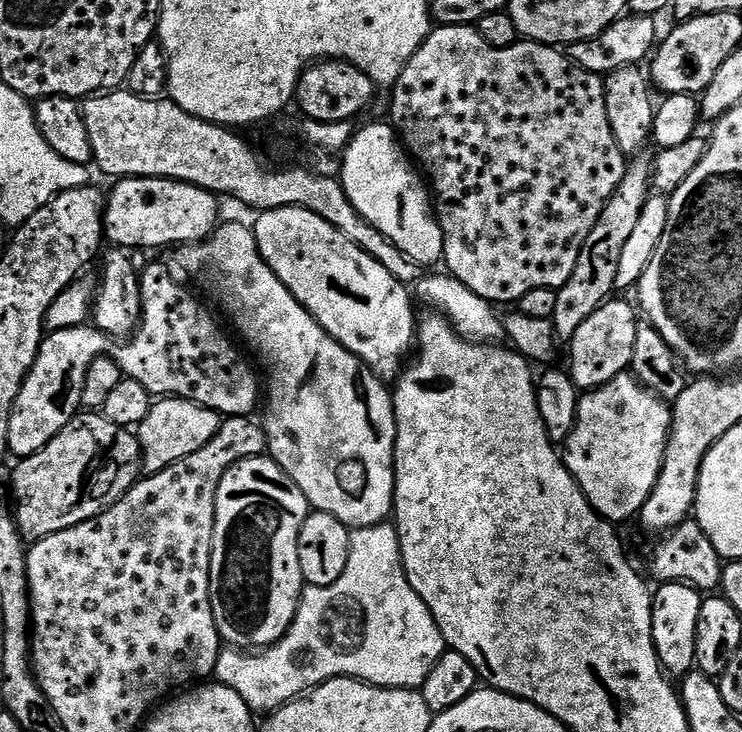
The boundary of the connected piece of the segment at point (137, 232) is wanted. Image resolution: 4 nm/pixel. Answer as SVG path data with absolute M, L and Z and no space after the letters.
M141 176L139 178L120 178L106 196L106 240L109 245L120 250L133 250L132 248L168 248L171 244L175 246L191 246L199 244L208 239L216 231L221 223L220 204L217 193L207 192L204 188L199 188L196 184L183 184L180 180L161 180L159 176Z

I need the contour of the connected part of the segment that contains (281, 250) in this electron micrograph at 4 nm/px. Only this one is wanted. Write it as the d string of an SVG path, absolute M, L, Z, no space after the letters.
M275 208L255 217L254 231L262 258L274 274L298 298L303 308L318 321L346 350L350 350L382 381L392 382L405 367L404 355L411 353L418 331L418 316L412 313L413 297L409 289L382 262L374 262L370 254L358 250L342 234L338 234L318 214L305 208Z

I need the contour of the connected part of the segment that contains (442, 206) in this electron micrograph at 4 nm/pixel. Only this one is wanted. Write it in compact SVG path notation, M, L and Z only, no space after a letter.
M445 24L433 27L425 38L424 45L416 51L414 58L410 58L410 62L406 62L402 74L390 88L390 123L411 159L422 169L434 197L434 211L444 235L443 267L448 267L445 269L455 280L462 282L462 286L474 290L478 298L487 300L493 306L515 305L526 294L530 294L530 290L560 289L570 278L570 274L574 274L574 266L578 266L578 254L582 254L582 246L586 246L590 230L594 230L602 210L606 210L610 198L618 190L624 177L626 154L618 146L614 130L610 130L610 118L606 118L603 79L597 73L587 72L585 68L575 64L571 55L564 53L563 56L560 52L563 51L559 47L535 42L517 42L508 48L495 48L482 42L475 27Z

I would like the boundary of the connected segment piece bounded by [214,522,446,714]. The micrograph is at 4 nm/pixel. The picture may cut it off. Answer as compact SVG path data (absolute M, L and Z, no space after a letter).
M385 522L358 528L351 533L350 554L346 558L342 578L330 586L305 587L294 622L277 644L251 654L225 647L216 663L214 680L234 690L234 694L238 694L253 713L271 714L291 700L311 692L319 684L340 676L351 676L376 688L423 689L430 670L434 670L438 658L442 658L445 651L444 635L442 630L438 630L438 622L434 622L426 602L418 598L414 586L410 586L406 578L395 527Z

